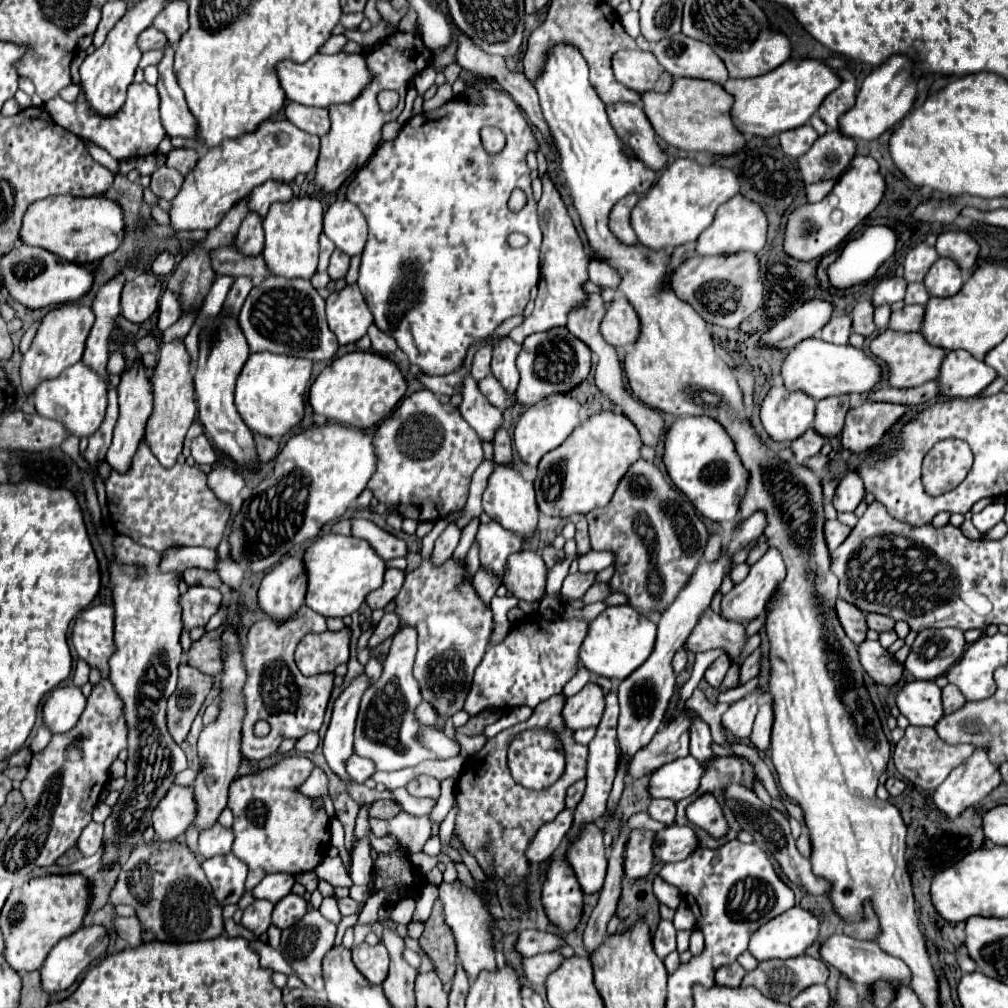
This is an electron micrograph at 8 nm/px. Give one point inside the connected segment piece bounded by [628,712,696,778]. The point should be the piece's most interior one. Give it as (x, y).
(671, 742)

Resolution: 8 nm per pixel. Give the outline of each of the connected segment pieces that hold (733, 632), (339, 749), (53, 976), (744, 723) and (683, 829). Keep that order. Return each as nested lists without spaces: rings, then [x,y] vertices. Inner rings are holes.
[[[710,606],[706,608],[706,612],[702,612],[702,616],[698,618],[698,624],[694,626],[694,630],[690,632],[688,640],[686,640],[686,648],[688,650],[712,650],[712,648],[724,648],[732,660],[730,672],[726,674],[726,680],[720,688],[720,692],[724,692],[726,688],[732,688],[738,684],[738,670],[736,670],[736,658],[742,650],[746,642],[744,636],[744,628],[736,622],[728,622],[722,620]]]
[[[362,674],[350,682],[350,686],[340,694],[340,698],[334,704],[332,720],[328,726],[328,732],[324,736],[324,758],[332,772],[344,782],[354,784],[354,778],[346,772],[346,762],[354,754],[352,748],[352,734],[354,734],[354,722],[358,714],[358,704],[362,694],[368,688],[368,676]]]
[[[82,926],[74,934],[66,936],[66,940],[60,940],[58,946],[50,950],[48,958],[40,968],[42,990],[48,994],[56,994],[70,988],[76,982],[76,978],[106,950],[106,946],[108,946],[108,934],[102,926]]]
[[[764,690],[754,692],[752,696],[730,704],[728,712],[722,716],[722,726],[724,726],[730,740],[738,742],[738,740],[744,740],[750,736],[752,722],[754,722],[754,716],[758,712],[758,696],[760,694],[764,694]]]
[[[672,824],[662,830],[662,840],[654,848],[654,854],[658,862],[678,862],[690,856],[694,848],[698,848],[696,832],[690,826]]]

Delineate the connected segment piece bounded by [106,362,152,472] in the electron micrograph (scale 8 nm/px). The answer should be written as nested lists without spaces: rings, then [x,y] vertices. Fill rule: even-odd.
[[[134,362],[132,368],[124,370],[120,386],[118,386],[118,400],[120,400],[120,416],[118,416],[118,422],[114,428],[114,438],[108,448],[106,460],[114,470],[126,472],[130,468],[132,456],[138,450],[138,442],[144,436],[144,428],[146,428],[148,416],[152,412],[152,384],[150,384],[150,378],[148,378],[142,362]]]

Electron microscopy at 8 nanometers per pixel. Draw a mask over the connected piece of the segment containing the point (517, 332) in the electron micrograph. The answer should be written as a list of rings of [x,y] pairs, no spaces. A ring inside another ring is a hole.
[[[548,176],[542,178],[544,192],[542,200],[538,202],[538,218],[540,218],[540,230],[542,230],[542,250],[540,250],[540,282],[538,282],[538,296],[536,306],[530,318],[526,318],[518,328],[510,332],[510,338],[518,344],[524,342],[530,334],[546,332],[556,326],[566,326],[570,310],[576,306],[582,306],[586,302],[586,292],[582,286],[588,282],[588,254],[584,252],[582,240],[568,216],[568,210],[550,182]]]

